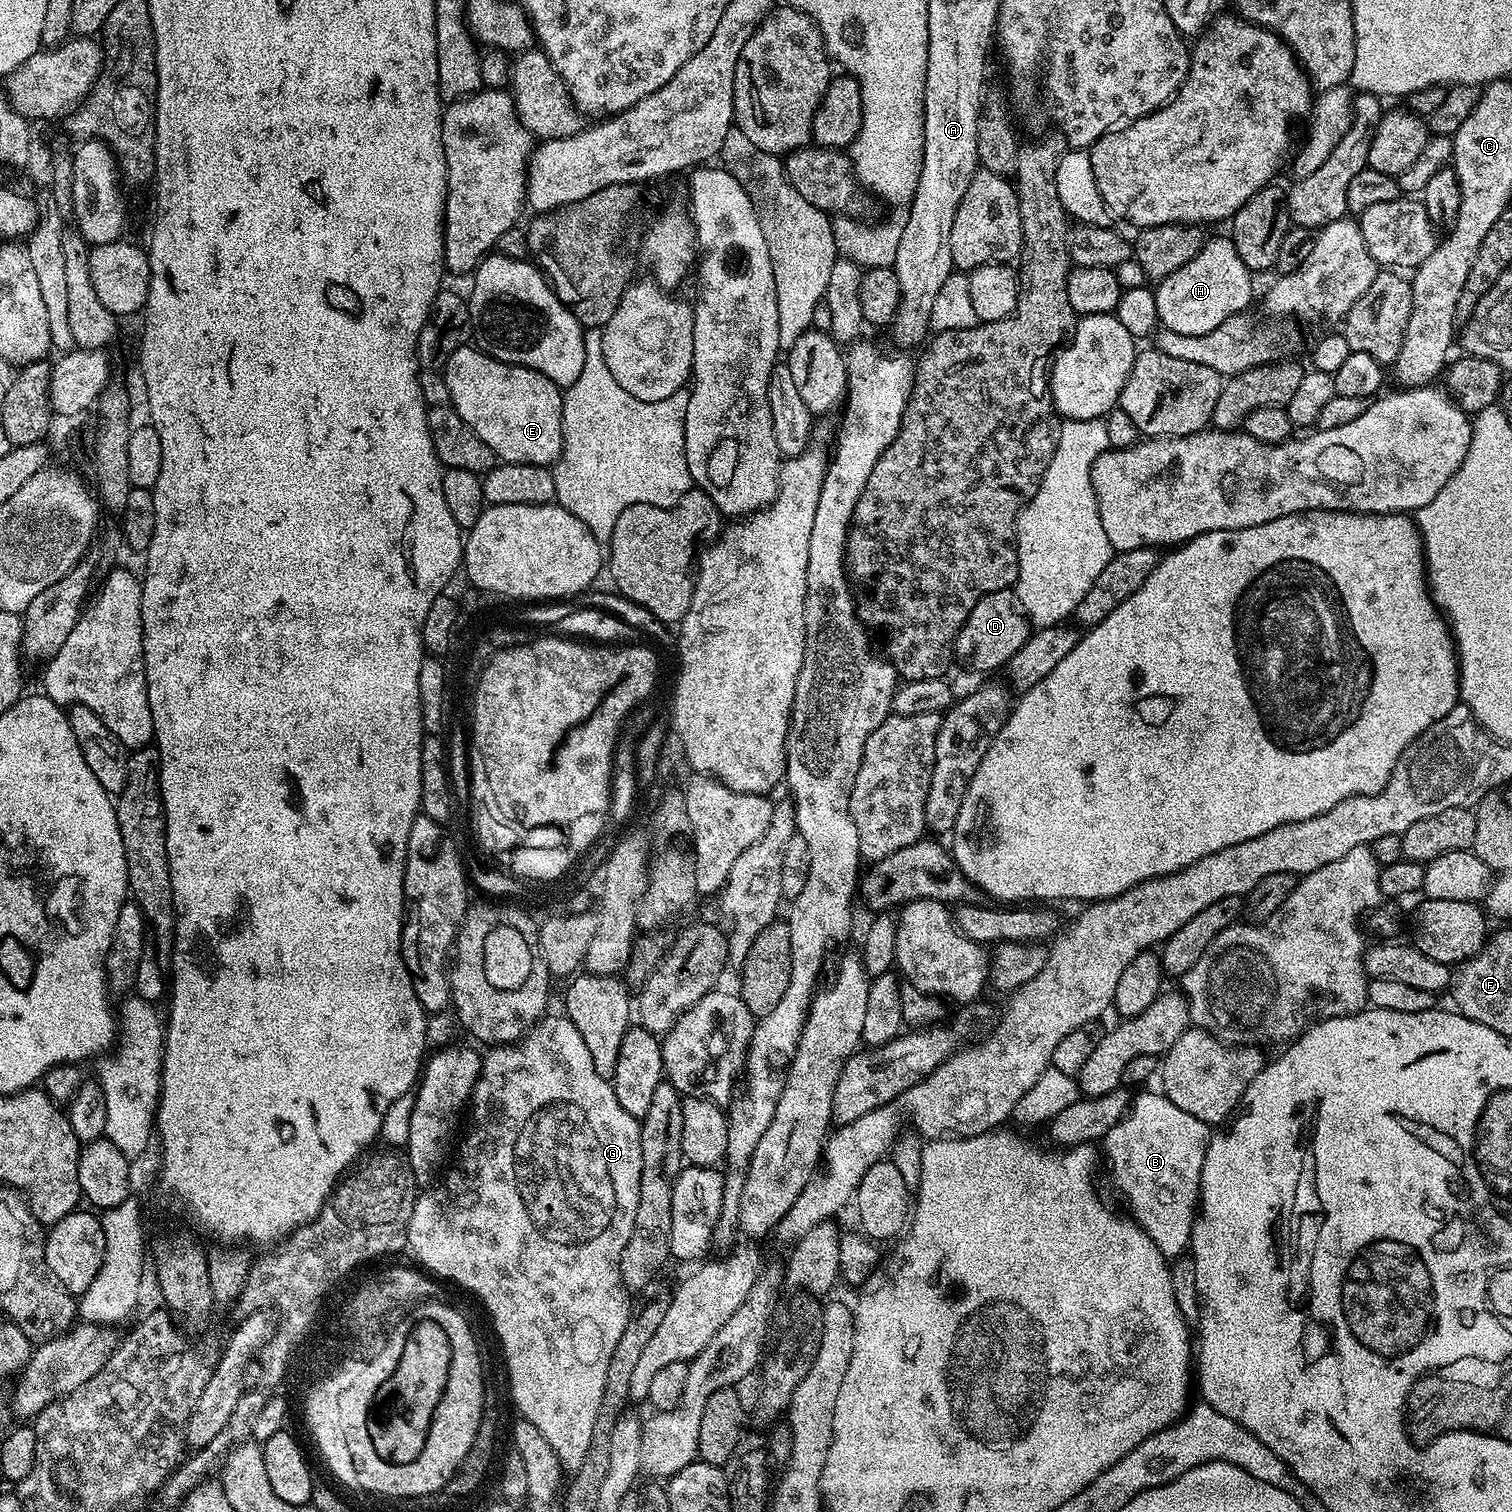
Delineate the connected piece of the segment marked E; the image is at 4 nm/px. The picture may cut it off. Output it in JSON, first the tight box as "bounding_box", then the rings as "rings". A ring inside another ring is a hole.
{"bounding_box":[442,346,564,465],"rings":[[[476,346],[454,350],[442,371],[452,407],[458,410],[462,422],[494,450],[497,461],[555,465],[564,449],[564,392],[546,374],[496,360]]]}

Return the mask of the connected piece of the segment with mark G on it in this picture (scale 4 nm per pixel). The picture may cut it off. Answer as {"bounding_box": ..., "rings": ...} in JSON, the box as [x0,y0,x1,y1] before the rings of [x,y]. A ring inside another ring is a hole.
{"bounding_box":[408,1014,642,1474],"rings":[[[563,1014],[551,1016],[545,1015],[539,1022],[528,1031],[521,1040],[517,1040],[515,1044],[498,1044],[489,1047],[483,1053],[480,1062],[480,1077],[476,1080],[476,1085],[472,1091],[472,1099],[470,1101],[472,1108],[472,1120],[476,1125],[468,1132],[468,1137],[460,1144],[460,1168],[456,1168],[444,1180],[444,1188],[433,1187],[431,1190],[424,1190],[417,1195],[416,1205],[410,1214],[410,1222],[408,1223],[408,1245],[413,1254],[425,1264],[423,1267],[427,1269],[433,1277],[441,1276],[444,1280],[453,1280],[456,1284],[461,1284],[464,1288],[469,1288],[476,1296],[481,1296],[484,1299],[484,1304],[488,1307],[490,1315],[490,1323],[496,1327],[496,1339],[498,1341],[499,1350],[506,1350],[508,1358],[513,1363],[513,1382],[510,1383],[510,1390],[513,1394],[513,1402],[516,1403],[516,1408],[520,1411],[519,1415],[525,1420],[529,1420],[534,1426],[538,1426],[542,1438],[546,1438],[546,1442],[550,1442],[550,1446],[558,1454],[558,1462],[564,1467],[565,1473],[571,1474],[578,1470],[578,1466],[582,1466],[582,1462],[586,1459],[586,1450],[590,1450],[590,1438],[594,1438],[594,1418],[598,1418],[598,1406],[602,1406],[602,1390],[606,1390],[606,1370],[610,1367],[610,1354],[614,1354],[614,1346],[618,1346],[618,1338],[622,1338],[622,1330],[626,1330],[626,1322],[632,1316],[634,1304],[631,1304],[630,1293],[624,1287],[620,1278],[620,1255],[622,1250],[626,1250],[626,1242],[630,1242],[630,1233],[634,1231],[634,1214],[638,1214],[638,1186],[642,1178],[642,1142],[640,1141],[640,1120],[635,1116],[626,1114],[626,1110],[622,1110],[621,1104],[618,1103],[618,1098],[614,1094],[611,1083],[602,1078],[602,1074],[598,1074],[598,1070],[594,1070],[594,1062],[590,1059],[590,1049],[586,1046],[586,1041],[582,1039],[582,1034],[578,1034],[578,1026],[574,1026],[574,1022],[570,1022],[570,1018]]]}

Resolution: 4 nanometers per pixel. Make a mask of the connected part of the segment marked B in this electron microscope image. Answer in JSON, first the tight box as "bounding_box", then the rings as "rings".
{"bounding_box":[1102,1092,1210,1258],"rings":[[[1144,1092],[1131,1101],[1121,1120],[1102,1138],[1102,1156],[1108,1159],[1117,1190],[1128,1199],[1131,1219],[1156,1243],[1165,1258],[1180,1258],[1189,1251],[1192,1242],[1192,1221],[1198,1215],[1202,1162],[1206,1158],[1210,1128],[1194,1118],[1194,1114],[1186,1114],[1186,1110],[1174,1106],[1167,1096],[1156,1092]]]}

